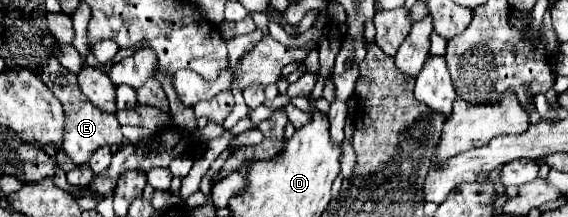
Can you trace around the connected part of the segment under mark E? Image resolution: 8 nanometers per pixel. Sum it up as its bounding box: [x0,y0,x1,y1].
[39,57,123,165]

